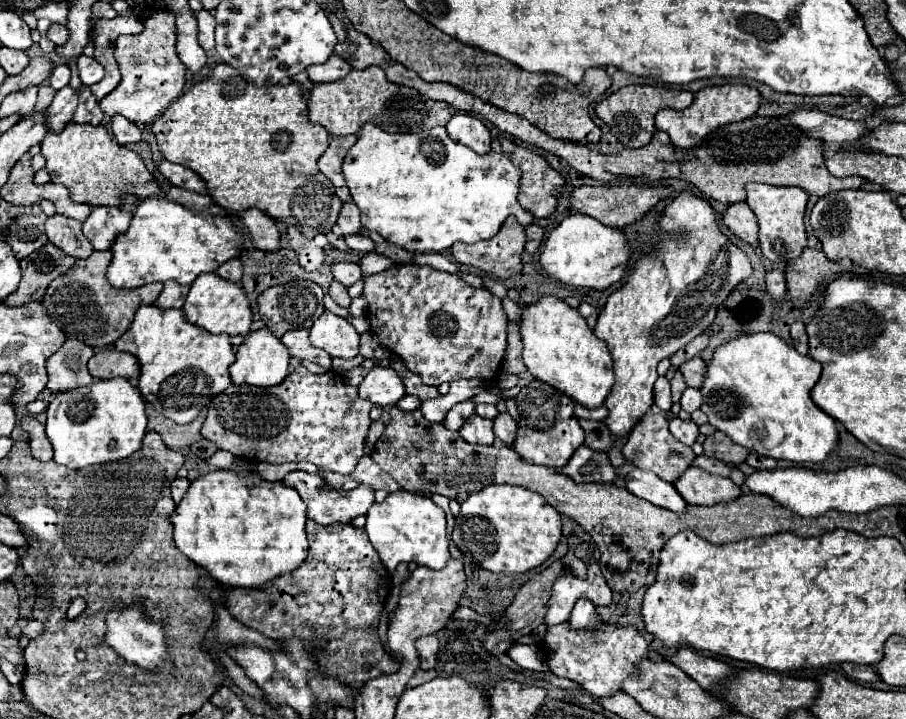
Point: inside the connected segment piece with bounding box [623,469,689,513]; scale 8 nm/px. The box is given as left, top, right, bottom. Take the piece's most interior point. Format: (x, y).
(644, 484)

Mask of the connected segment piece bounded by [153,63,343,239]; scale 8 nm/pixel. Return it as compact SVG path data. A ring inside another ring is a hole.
M219 63L209 79L189 87L169 109L153 123L163 157L171 163L193 169L205 181L211 199L223 209L241 213L243 209L257 207L275 221L293 225L305 239L319 233L329 233L337 221L343 201L337 199L333 183L317 169L319 155L329 147L331 135L325 127L313 125L307 117L307 103L297 83L255 87L247 83L235 69Z

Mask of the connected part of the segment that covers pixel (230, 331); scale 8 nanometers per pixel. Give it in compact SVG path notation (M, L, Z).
M217 273L199 275L193 281L193 287L191 287L191 291L185 299L185 305L183 305L183 313L191 323L197 323L199 327L203 327L211 333L225 333L225 335L247 337L251 331L251 321L253 321L249 297L247 297L245 289L241 287L241 283L233 283L229 279L223 279Z

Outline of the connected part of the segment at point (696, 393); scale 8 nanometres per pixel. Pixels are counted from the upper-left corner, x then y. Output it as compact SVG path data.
M687 387L683 397L681 397L681 409L685 409L687 413L693 413L699 407L701 407L701 391L693 389L693 387Z

